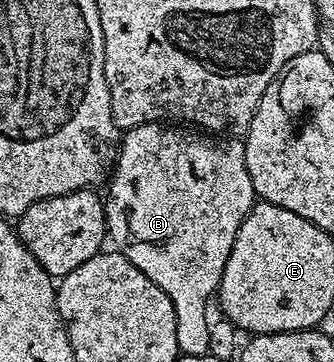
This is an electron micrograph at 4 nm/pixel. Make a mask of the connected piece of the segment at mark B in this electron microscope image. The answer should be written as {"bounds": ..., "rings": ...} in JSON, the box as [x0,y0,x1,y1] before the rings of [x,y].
{"bounds":[104,123,258,318],"rings":[[[153,123],[142,127],[134,127],[123,134],[118,146],[114,172],[110,177],[111,181],[112,186],[109,187],[108,197],[106,193],[106,200],[104,201],[104,214],[108,220],[108,237],[111,244],[113,241],[116,244],[113,246],[119,253],[126,259],[130,259],[130,263],[134,263],[134,267],[138,267],[138,271],[142,271],[142,275],[146,275],[146,279],[150,279],[150,283],[157,285],[168,296],[174,307],[176,318],[198,316],[207,307],[208,300],[211,297],[213,300],[214,294],[219,290],[222,271],[226,267],[226,259],[230,259],[234,239],[238,235],[246,215],[258,201],[254,191],[254,183],[250,179],[250,171],[246,167],[243,140],[227,135],[205,135],[203,132],[193,131],[188,127],[177,127],[172,123]]]}

